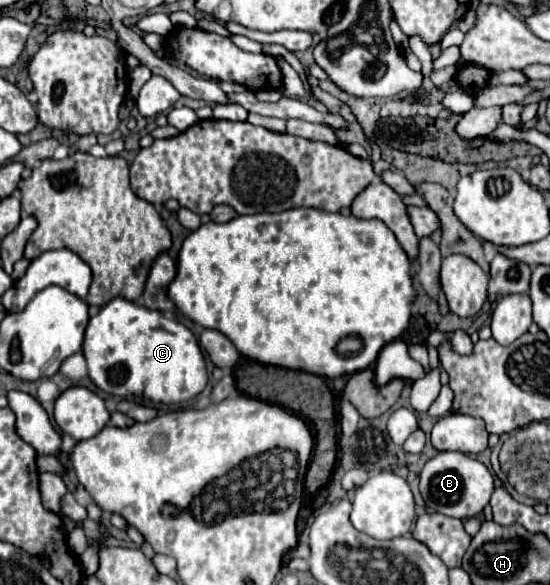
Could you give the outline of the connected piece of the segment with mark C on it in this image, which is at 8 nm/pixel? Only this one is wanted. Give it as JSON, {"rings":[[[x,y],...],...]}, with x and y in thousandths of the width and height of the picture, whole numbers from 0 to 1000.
{"rings":[[[220,508],[198,515],[162,545],[151,607],[165,651],[205,675],[245,675],[278,689],[329,689],[376,658],[376,631],[355,573],[325,549]]]}

